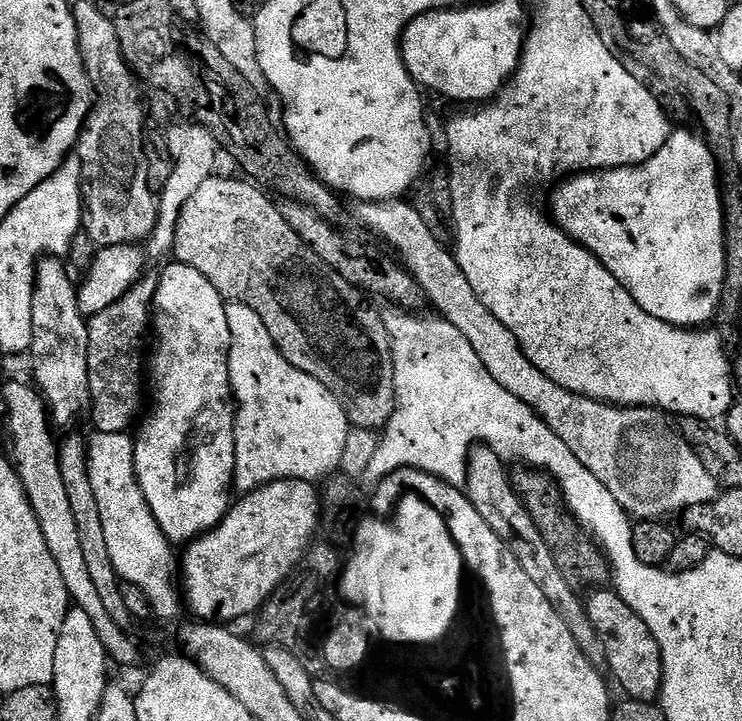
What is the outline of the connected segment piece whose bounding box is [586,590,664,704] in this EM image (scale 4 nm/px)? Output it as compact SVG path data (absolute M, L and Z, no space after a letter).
M596 590L592 597L587 597L586 609L590 618L590 626L596 628L598 638L602 642L602 650L606 654L607 671L612 671L614 679L620 683L623 694L630 700L641 700L653 703L660 695L662 678L662 654L658 642L654 642L654 634L650 634L650 626L626 606L626 602L615 590Z

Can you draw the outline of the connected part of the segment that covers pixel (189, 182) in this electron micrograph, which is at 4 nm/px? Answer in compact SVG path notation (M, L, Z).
M195 122L187 123L181 128L167 129L166 132L168 149L176 165L170 174L170 182L166 182L163 192L159 193L156 225L146 241L146 247L152 256L164 256L172 252L182 206L186 206L186 202L190 202L192 195L201 188L202 182L206 182L217 171L216 155L221 155L222 152L220 141L204 125Z

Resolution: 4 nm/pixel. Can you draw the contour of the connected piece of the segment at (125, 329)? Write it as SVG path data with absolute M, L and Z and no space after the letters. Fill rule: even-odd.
M155 275L141 276L140 281L129 292L122 294L122 298L118 298L118 302L114 302L114 306L110 306L110 310L102 310L102 314L94 314L88 320L88 385L92 399L90 417L92 416L93 422L96 423L95 431L106 434L128 432L141 415L140 391L145 391L146 388L146 344L144 348L144 339L147 336L149 339L150 336L156 281Z

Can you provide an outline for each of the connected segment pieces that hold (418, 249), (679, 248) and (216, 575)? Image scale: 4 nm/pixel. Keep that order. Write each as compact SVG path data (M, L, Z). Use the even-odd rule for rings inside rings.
M397 198L387 202L364 202L359 205L360 224L364 228L369 228L380 240L385 240L391 251L398 257L399 263L404 267L409 275L416 279L416 285L420 287L424 294L424 299L430 305L437 308L439 319L450 322L460 331L462 338L470 342L474 354L482 358L482 366L498 382L498 386L505 388L514 398L518 398L530 410L534 410L540 419L566 442L570 454L590 470L594 476L614 496L614 502L624 512L627 512L633 521L658 520L663 521L664 516L679 517L688 508L702 506L716 499L718 495L718 485L714 478L710 478L710 473L706 471L706 466L702 466L702 458L694 454L694 450L680 436L679 431L671 424L669 417L665 413L643 406L617 406L607 402L592 400L589 396L576 396L573 392L558 386L544 374L528 358L524 356L520 343L514 338L514 334L502 322L498 322L492 316L487 306L474 294L474 288L456 262L455 255L448 252L440 245L441 237L422 222L422 214L410 203Z
M676 130L668 137L668 141L658 150L658 154L649 160L641 160L634 168L606 168L594 172L581 172L573 174L563 181L564 184L556 192L552 200L551 219L560 227L570 239L583 246L588 252L592 252L618 278L618 282L628 291L630 298L646 310L654 318L671 324L673 328L699 329L713 319L716 315L718 298L722 294L722 282L724 281L724 202L722 199L722 176L718 171L718 165L714 154L708 149L708 143L701 136L691 130Z
M275 480L255 488L253 492L241 495L240 501L229 507L227 514L216 527L183 549L184 576L182 572L182 596L186 608L193 612L200 622L232 622L243 616L259 613L277 588L292 575L297 564L313 543L312 535L318 532L321 523L320 498L307 480Z

